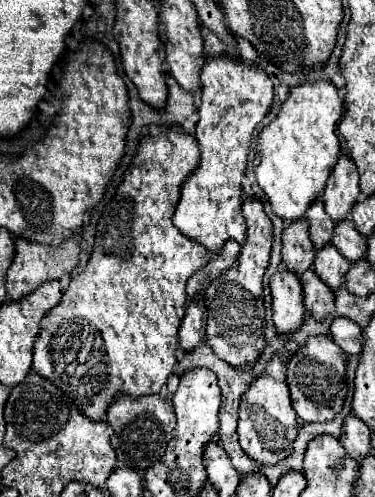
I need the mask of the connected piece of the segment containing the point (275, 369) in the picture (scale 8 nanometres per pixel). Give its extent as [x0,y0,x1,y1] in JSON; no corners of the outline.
[239,338,297,464]

